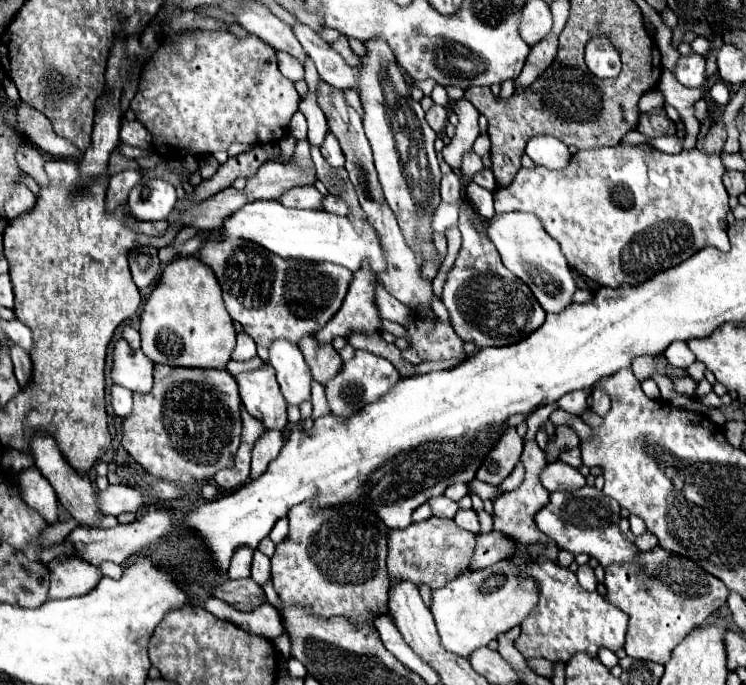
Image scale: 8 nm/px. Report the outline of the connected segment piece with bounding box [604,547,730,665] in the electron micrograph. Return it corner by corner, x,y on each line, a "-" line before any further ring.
654,547
652,551
640,553
640,559
646,573
650,575
650,589
638,585
634,569
630,565
610,565
606,567
604,599
630,617
624,645
626,653
634,659
666,665
670,661
672,649
692,629
700,627
712,613
716,613
726,603
730,591
720,579
700,569
700,565
696,565
694,561
662,547

